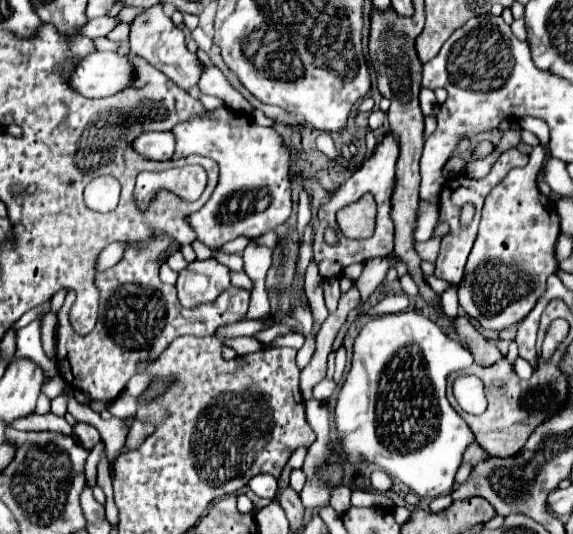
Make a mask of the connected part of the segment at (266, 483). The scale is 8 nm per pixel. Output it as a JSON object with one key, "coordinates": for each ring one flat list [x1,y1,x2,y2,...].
{"coordinates":[[257,474,251,478,249,482,249,488,257,494,257,496,263,496,263,498,275,498,277,494,277,480,269,474]]}

